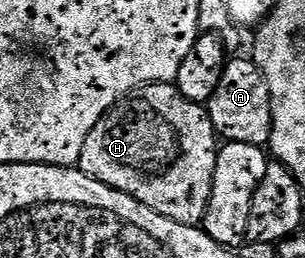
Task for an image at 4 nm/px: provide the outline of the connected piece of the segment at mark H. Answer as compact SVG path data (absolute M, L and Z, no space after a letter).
M171 83L143 85L119 100L99 120L97 127L89 131L77 168L111 189L137 199L137 203L157 211L157 215L165 215L165 219L199 227L211 198L213 171L220 148L220 138L202 104L191 102Z

